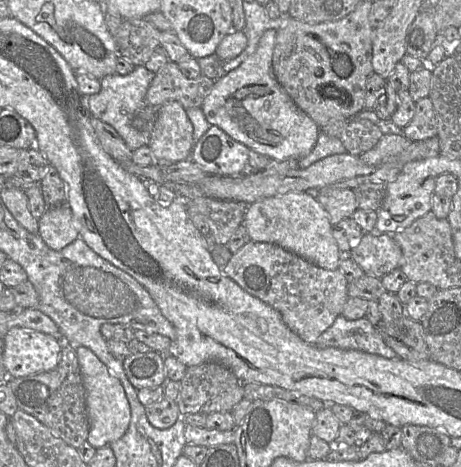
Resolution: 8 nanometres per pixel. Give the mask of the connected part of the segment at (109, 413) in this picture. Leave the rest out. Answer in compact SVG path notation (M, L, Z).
M85 346L77 347L76 354L86 390L87 412L90 421L86 441L97 449L109 445L126 433L130 424L131 409L120 380L110 372L96 354Z

